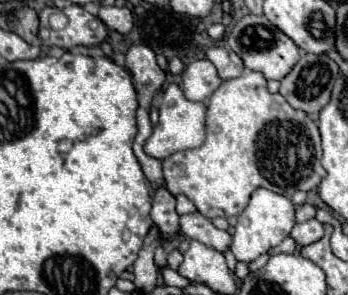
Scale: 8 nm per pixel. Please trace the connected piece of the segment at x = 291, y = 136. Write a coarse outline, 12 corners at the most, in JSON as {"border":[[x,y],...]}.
{"border":[[259,72],[207,102],[207,140],[163,160],[173,196],[239,216],[257,188],[325,176],[305,112]]}

